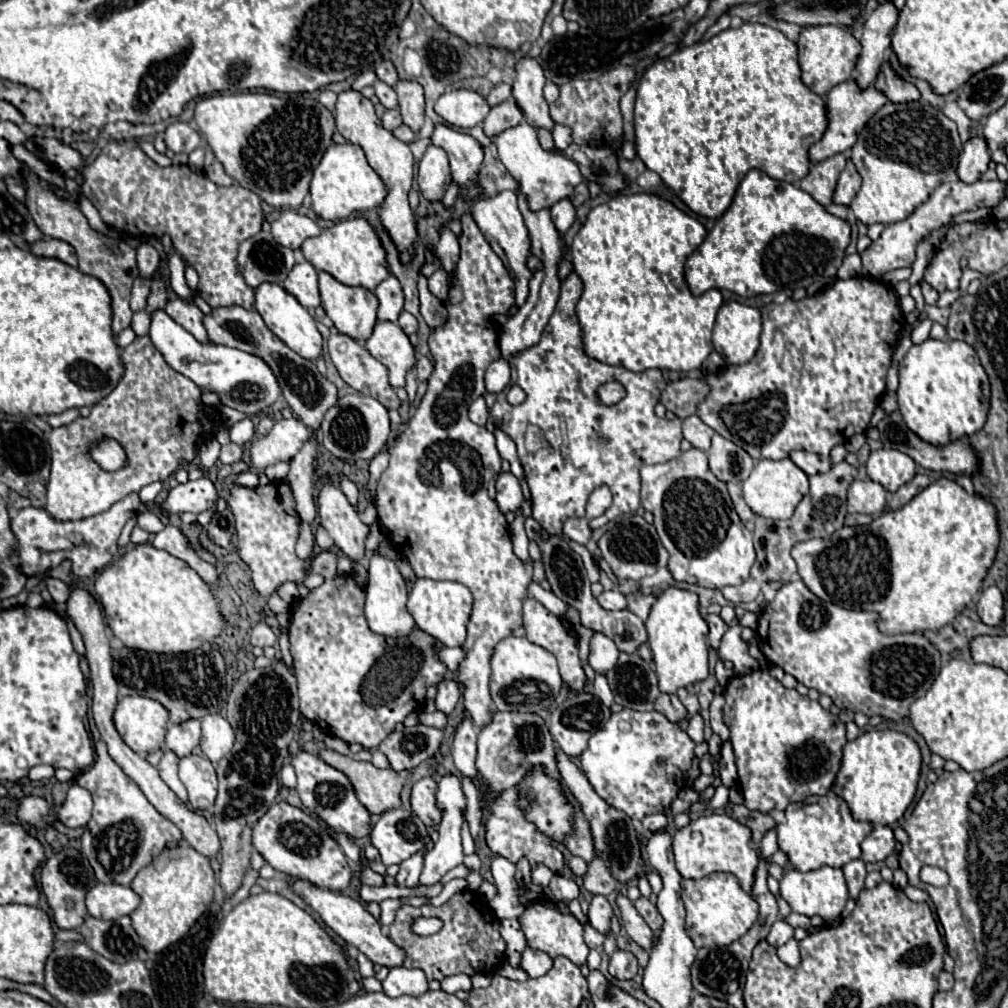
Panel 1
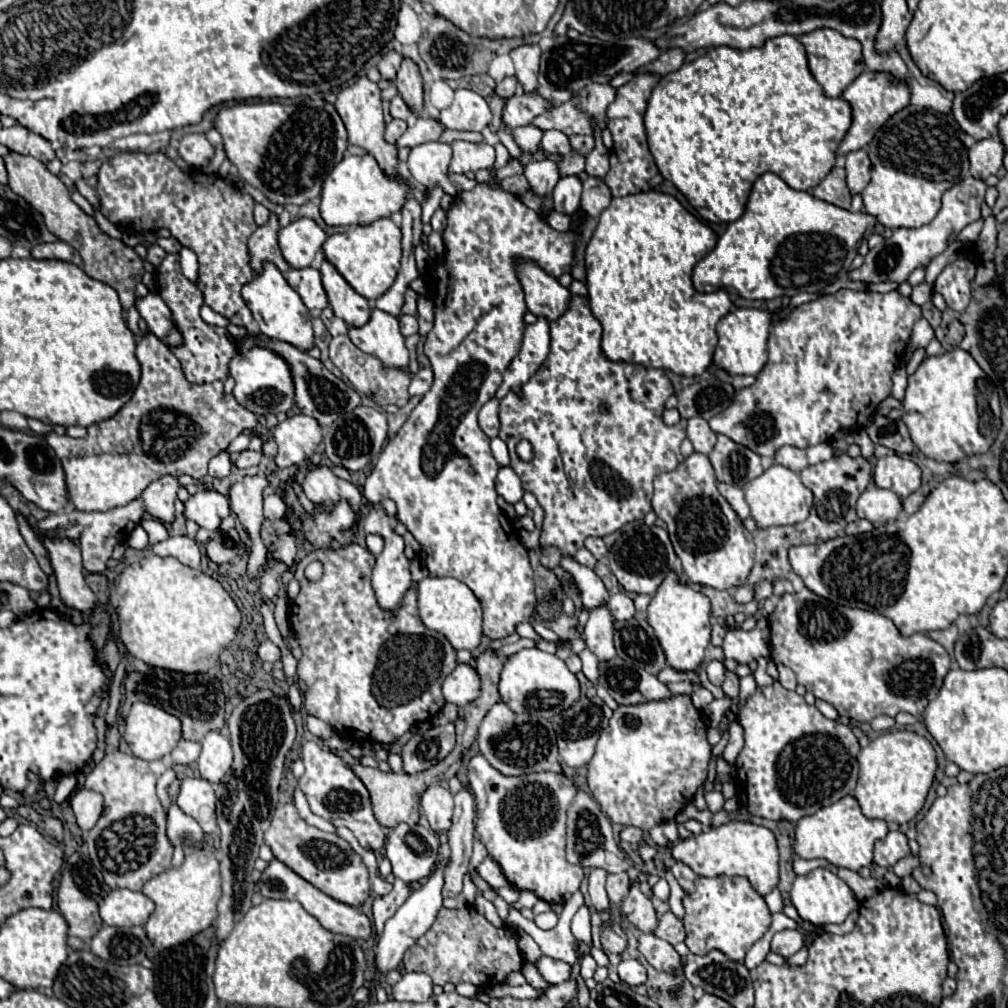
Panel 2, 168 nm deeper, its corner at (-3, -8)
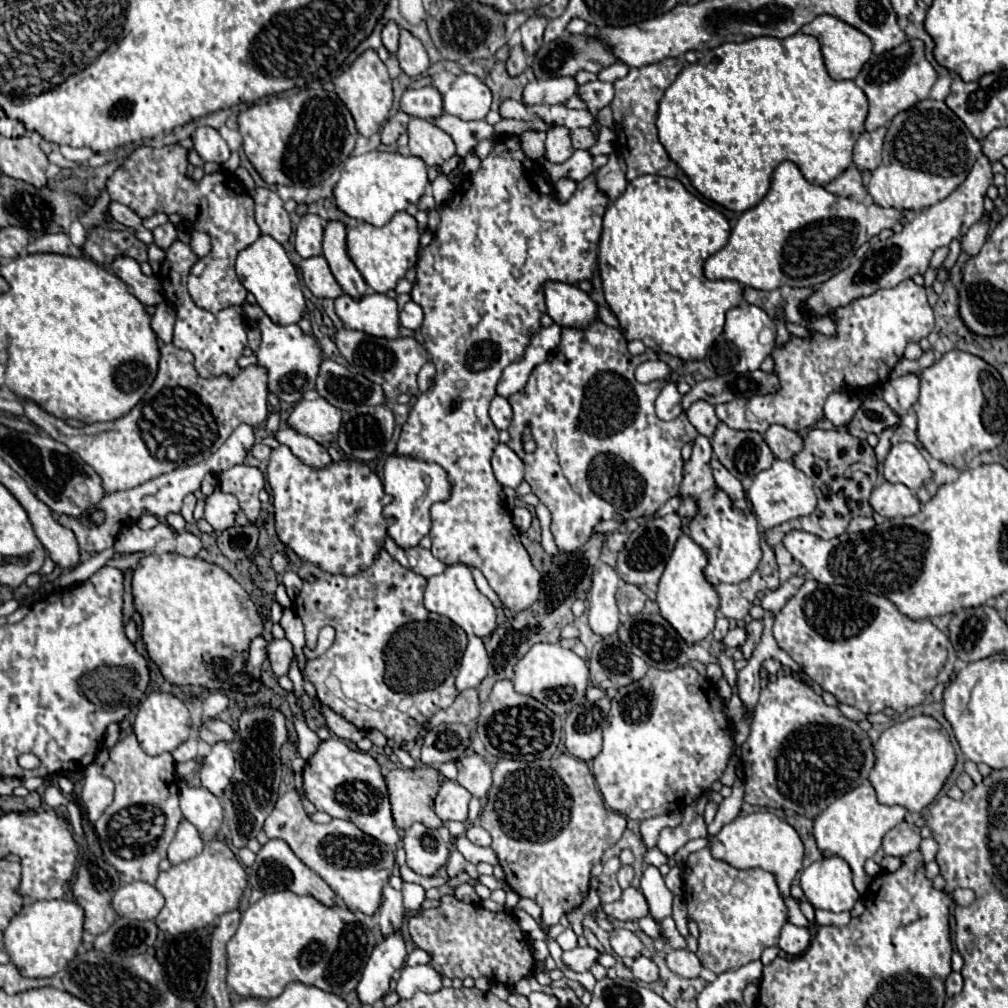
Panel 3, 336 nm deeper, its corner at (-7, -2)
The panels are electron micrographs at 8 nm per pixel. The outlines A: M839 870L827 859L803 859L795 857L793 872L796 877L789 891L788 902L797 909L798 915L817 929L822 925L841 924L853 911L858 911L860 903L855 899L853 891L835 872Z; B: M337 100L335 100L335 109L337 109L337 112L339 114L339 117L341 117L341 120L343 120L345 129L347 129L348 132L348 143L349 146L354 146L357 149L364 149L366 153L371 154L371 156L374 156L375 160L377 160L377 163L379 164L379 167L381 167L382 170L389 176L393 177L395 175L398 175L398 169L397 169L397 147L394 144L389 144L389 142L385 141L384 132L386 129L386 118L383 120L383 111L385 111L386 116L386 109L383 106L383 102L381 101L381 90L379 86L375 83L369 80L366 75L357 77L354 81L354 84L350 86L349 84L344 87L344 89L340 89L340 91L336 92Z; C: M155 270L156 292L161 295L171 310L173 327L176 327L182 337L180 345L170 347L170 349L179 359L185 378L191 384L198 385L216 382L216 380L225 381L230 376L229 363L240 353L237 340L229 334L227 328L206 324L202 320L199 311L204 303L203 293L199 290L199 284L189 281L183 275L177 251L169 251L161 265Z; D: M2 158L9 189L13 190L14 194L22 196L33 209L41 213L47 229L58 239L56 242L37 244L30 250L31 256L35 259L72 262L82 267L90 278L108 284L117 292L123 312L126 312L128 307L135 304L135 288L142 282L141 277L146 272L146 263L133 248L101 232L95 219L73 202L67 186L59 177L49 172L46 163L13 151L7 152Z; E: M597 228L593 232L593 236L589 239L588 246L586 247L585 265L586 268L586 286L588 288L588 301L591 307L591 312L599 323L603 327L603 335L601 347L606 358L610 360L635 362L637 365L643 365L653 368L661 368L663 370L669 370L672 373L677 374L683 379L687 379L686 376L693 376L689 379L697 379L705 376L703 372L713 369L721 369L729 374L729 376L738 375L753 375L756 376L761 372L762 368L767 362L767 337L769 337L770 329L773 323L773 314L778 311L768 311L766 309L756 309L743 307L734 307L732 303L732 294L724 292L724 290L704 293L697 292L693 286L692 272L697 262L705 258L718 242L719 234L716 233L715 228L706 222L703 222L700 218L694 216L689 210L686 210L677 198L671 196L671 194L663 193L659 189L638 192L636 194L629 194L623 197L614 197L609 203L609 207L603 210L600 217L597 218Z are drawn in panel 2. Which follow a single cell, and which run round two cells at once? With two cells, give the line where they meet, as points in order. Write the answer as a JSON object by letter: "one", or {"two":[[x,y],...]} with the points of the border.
{"A":{"two":[[834,873],[827,867],[820,866],[811,869],[803,875],[796,875]]},"B":"one","C":"one","D":{"two":[[58,240],[66,241],[76,251],[82,261],[82,267]]},"E":{"two":[[733,306],[715,326],[717,342],[712,354],[712,367]]}}

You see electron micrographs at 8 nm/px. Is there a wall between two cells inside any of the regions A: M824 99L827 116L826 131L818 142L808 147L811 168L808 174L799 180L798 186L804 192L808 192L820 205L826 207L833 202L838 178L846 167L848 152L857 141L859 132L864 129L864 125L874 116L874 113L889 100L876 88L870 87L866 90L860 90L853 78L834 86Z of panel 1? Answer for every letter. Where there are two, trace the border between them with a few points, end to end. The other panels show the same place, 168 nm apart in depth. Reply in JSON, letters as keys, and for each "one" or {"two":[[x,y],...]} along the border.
{"A":{"two":[[847,154],[838,152],[811,165]]}}

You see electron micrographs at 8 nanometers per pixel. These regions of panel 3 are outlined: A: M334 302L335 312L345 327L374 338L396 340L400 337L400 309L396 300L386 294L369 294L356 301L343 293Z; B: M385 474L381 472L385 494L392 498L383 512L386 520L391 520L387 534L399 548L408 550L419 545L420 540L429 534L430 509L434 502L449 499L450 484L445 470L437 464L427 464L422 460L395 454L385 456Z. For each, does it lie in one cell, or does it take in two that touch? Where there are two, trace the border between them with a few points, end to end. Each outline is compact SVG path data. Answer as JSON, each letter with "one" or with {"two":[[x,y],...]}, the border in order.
{"A":"one","B":"one"}

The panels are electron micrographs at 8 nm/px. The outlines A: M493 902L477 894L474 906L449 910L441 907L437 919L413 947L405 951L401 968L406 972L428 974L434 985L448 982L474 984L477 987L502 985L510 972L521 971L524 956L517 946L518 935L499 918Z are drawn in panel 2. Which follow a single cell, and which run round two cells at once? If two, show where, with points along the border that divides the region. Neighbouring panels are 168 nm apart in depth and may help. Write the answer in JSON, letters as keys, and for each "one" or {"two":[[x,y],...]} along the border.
{"A":{"two":[[473,907],[494,925],[503,925]]}}

